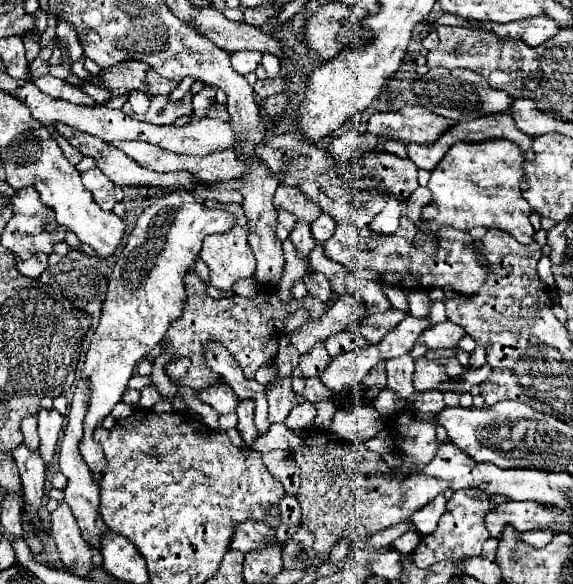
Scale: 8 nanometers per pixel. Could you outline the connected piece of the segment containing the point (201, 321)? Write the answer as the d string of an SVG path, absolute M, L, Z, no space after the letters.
M189 271L185 275L185 307L179 319L175 319L167 331L167 337L163 339L161 347L165 351L171 353L171 359L179 359L179 357L191 357L191 369L187 371L187 377L183 377L183 381L175 381L175 385L187 385L193 389L205 389L209 385L215 385L221 381L221 377L217 373L213 373L207 363L205 363L205 345L211 341L219 341L225 345L225 349L229 349L229 353L237 359L237 363L241 365L241 369L245 371L247 379L253 379L255 371L261 365L271 363L277 357L277 343L279 337L283 335L283 321L295 313L297 309L305 309L309 313L311 319L323 315L323 311L327 311L327 305L323 305L317 297L313 295L305 295L301 301L291 299L289 303L283 303L279 299L277 287L273 285L261 285L257 295L253 297L225 297L225 299L213 299L201 277L195 271Z

